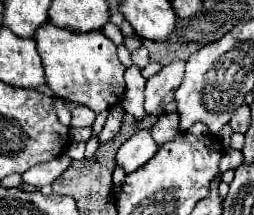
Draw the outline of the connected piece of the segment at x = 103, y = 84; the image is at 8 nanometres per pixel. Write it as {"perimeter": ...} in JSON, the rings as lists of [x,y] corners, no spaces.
{"perimeter":[[[46,21],[34,31],[34,41],[42,57],[46,85],[56,97],[86,105],[94,113],[102,113],[122,101],[124,65],[116,57],[116,45],[102,31],[74,33]]]}

